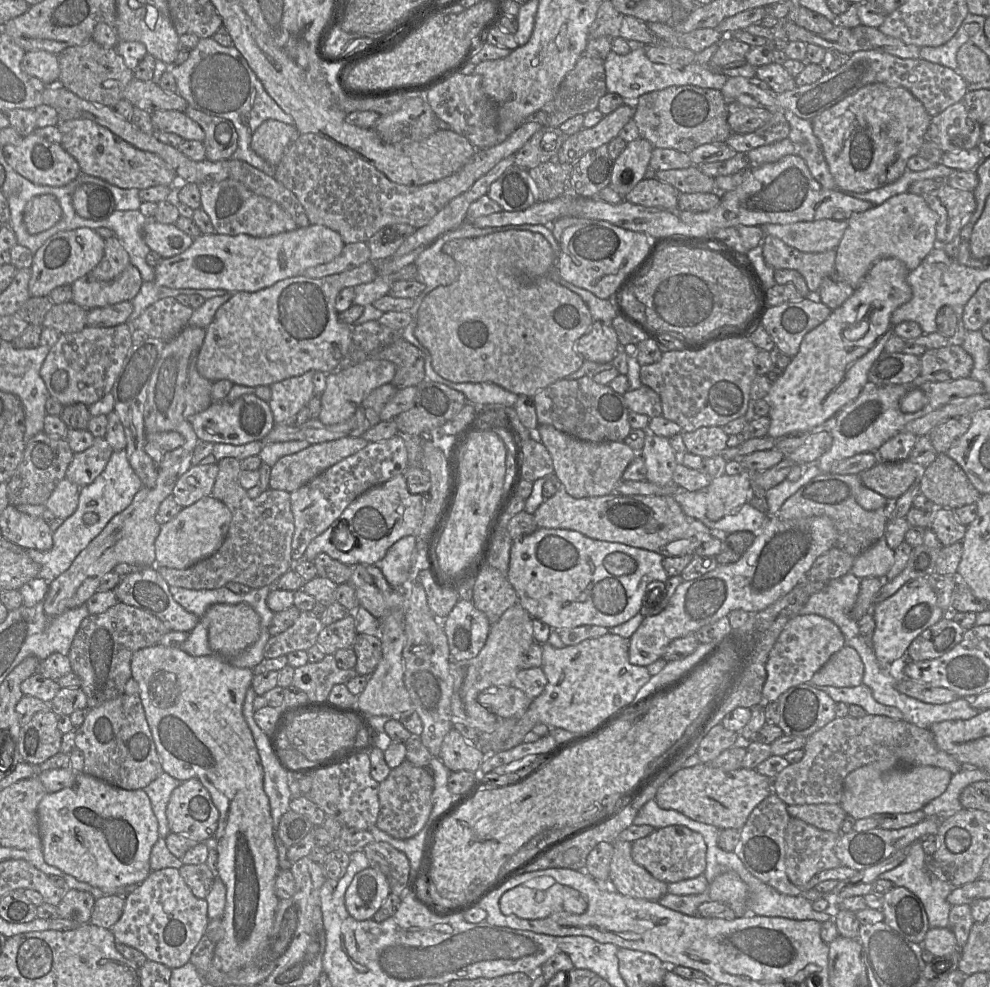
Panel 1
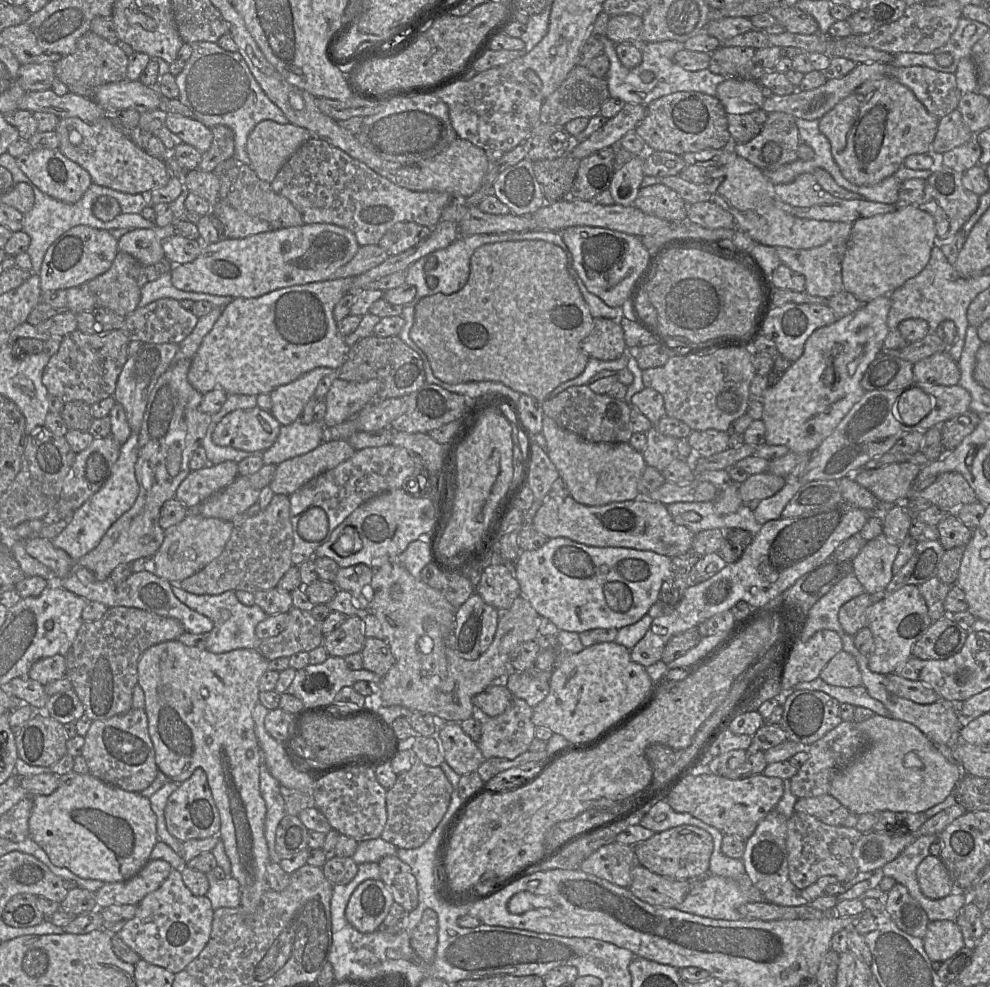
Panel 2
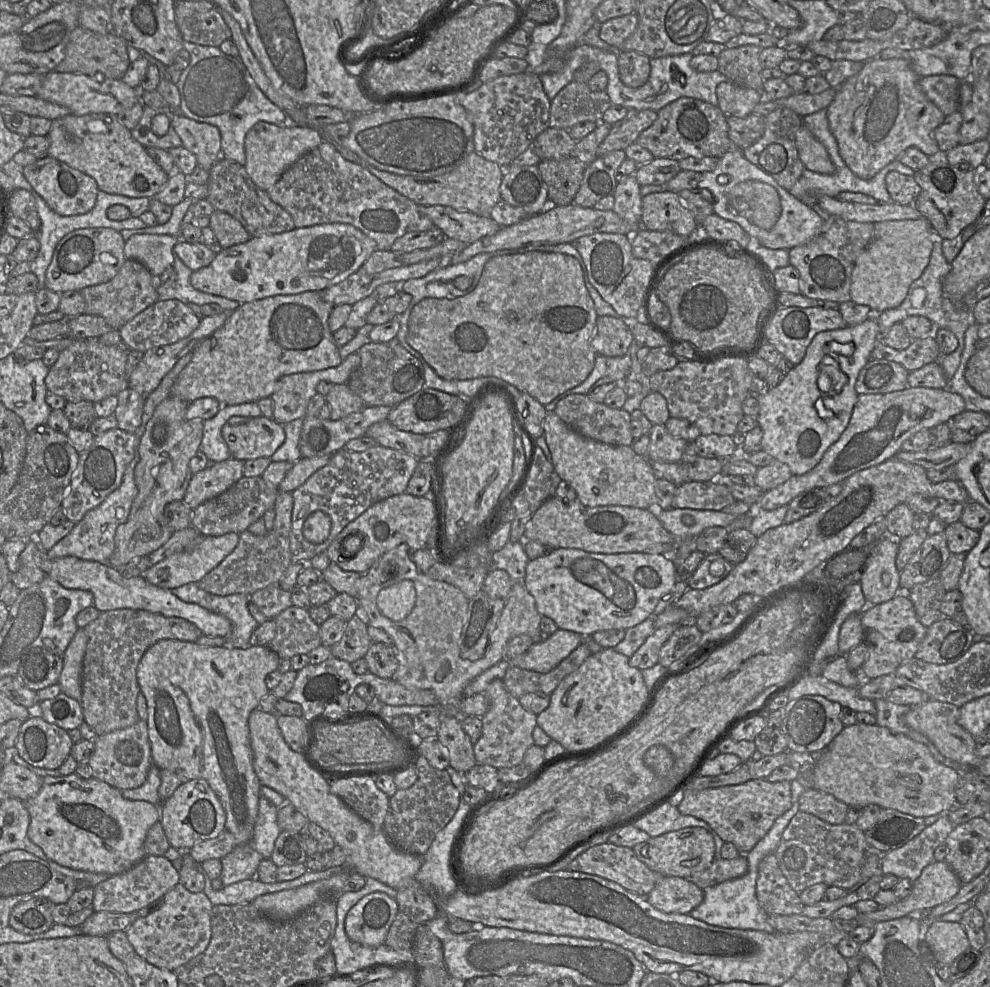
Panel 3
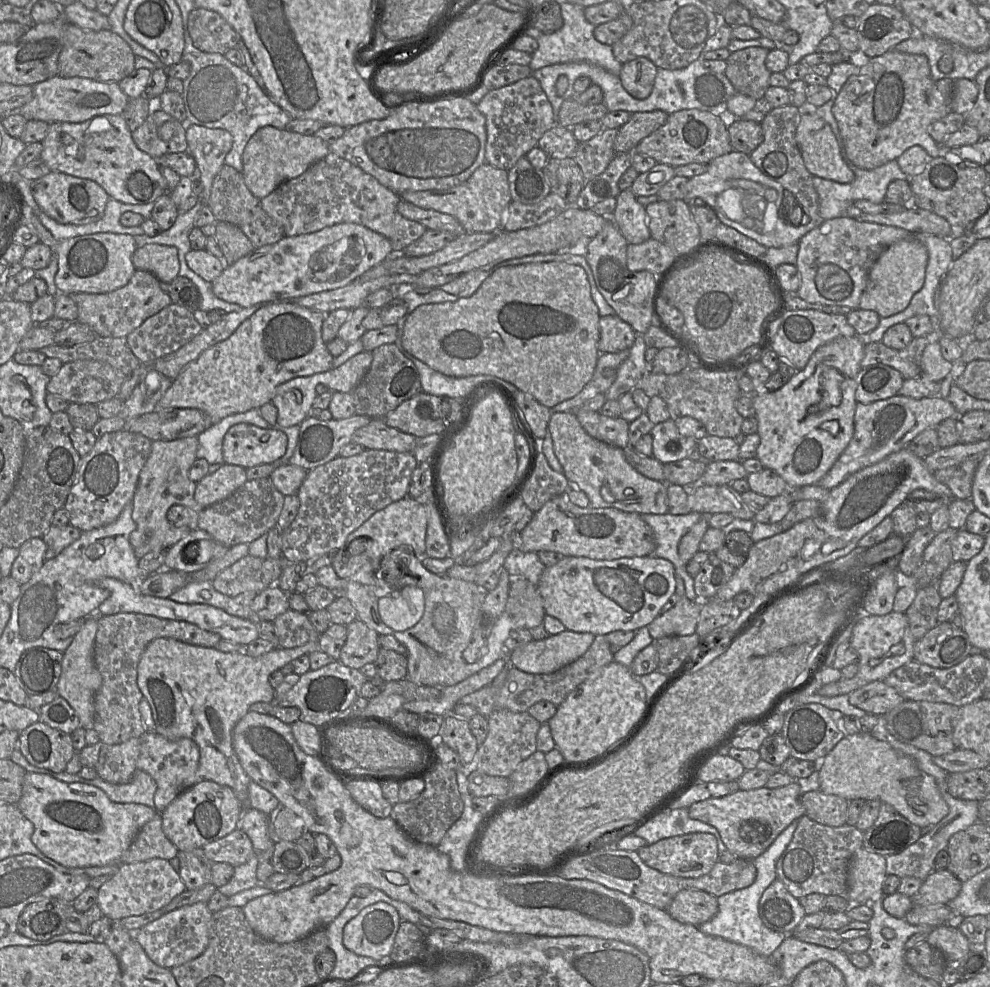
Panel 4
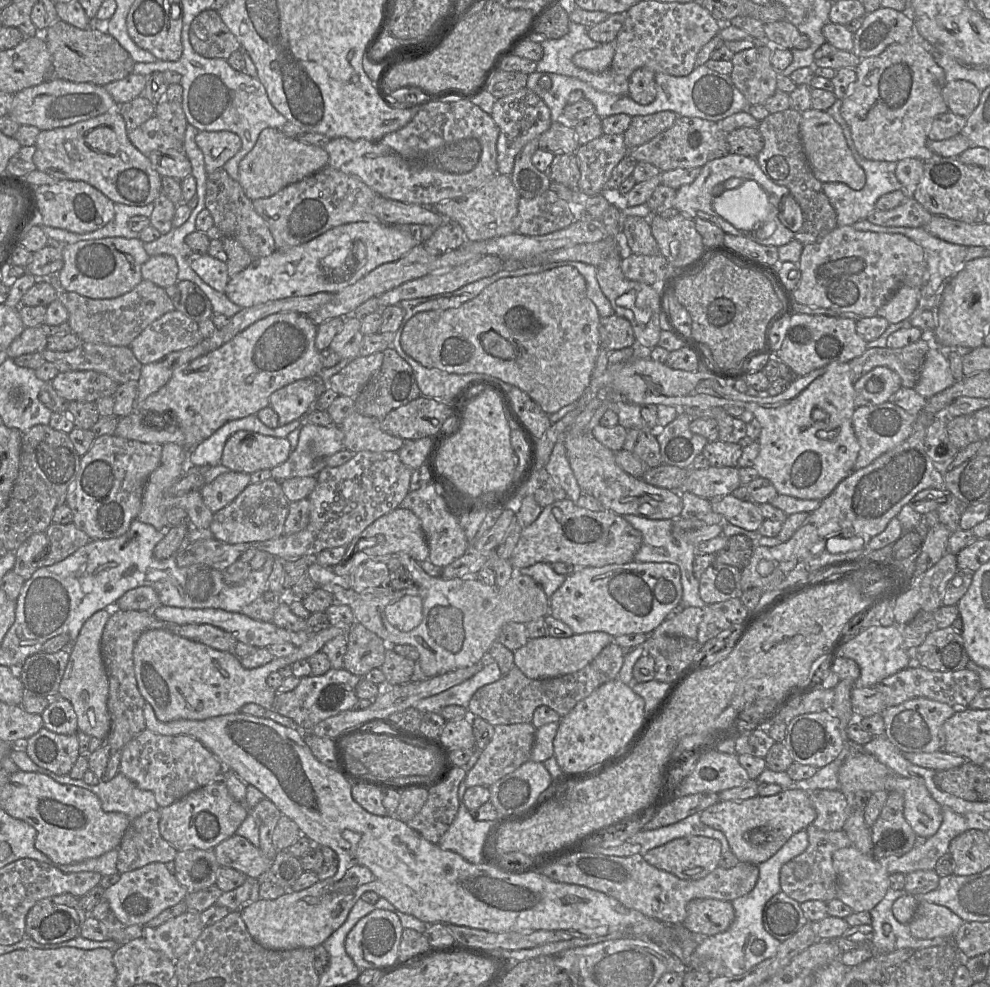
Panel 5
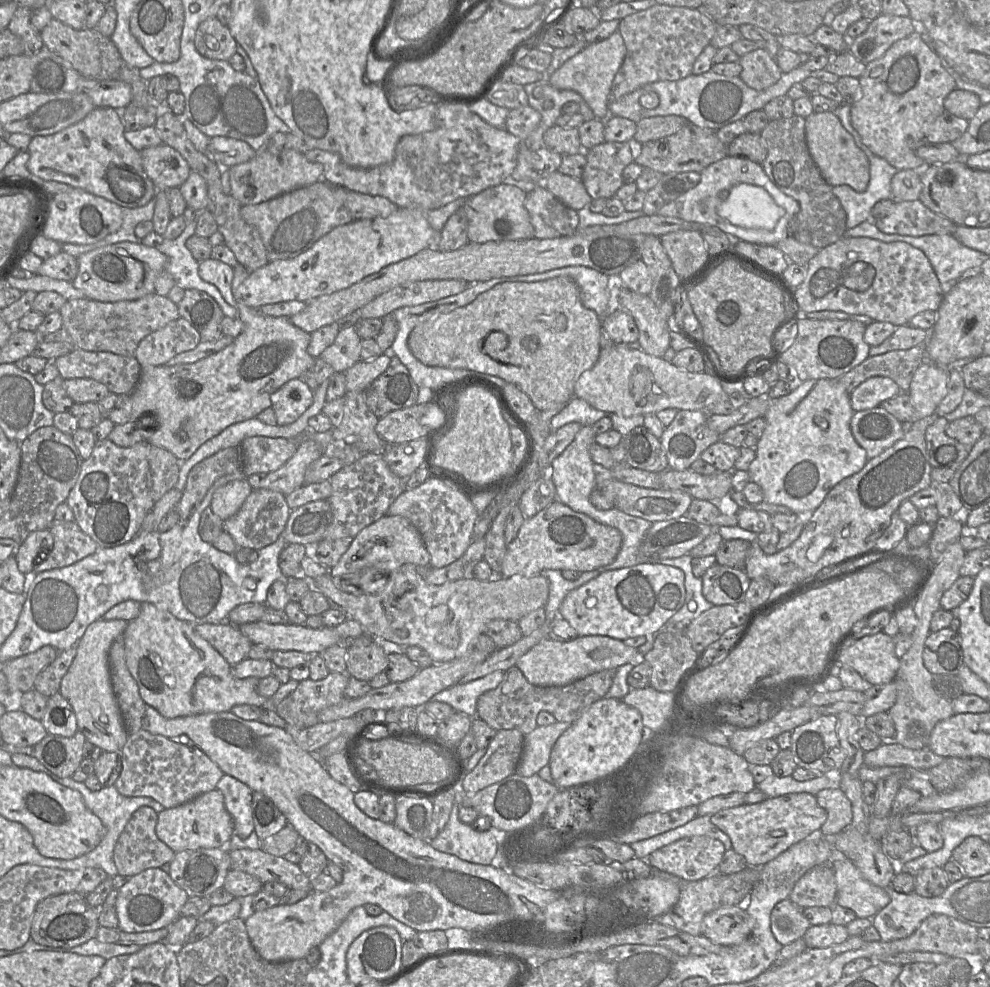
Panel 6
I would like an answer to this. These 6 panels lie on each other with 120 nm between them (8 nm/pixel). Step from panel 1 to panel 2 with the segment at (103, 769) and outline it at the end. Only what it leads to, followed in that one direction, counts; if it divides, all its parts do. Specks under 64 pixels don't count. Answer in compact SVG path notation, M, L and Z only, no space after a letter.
M132 708L125 714L92 721L84 740L81 755L87 763L88 773L107 784L140 793L155 780L159 772L145 709Z

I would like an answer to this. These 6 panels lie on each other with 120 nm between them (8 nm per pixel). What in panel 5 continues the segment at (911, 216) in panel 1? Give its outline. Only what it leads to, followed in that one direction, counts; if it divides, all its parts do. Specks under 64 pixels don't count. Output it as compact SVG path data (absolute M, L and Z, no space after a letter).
M903 285L878 310L890 324L908 319L918 306L921 289Z

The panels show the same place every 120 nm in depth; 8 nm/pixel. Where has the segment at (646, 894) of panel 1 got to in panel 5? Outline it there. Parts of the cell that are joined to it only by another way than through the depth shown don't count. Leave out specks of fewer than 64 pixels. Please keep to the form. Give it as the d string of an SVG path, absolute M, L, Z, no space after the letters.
M697 898L687 905L684 927L699 936L712 936L726 931L735 918L730 901Z

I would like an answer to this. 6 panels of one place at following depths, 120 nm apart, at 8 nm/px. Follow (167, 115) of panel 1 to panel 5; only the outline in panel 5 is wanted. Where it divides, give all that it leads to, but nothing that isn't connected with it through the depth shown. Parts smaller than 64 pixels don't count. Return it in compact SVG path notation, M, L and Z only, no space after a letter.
M199 131L195 142L203 153L207 174L223 168L242 146L240 138L230 131Z

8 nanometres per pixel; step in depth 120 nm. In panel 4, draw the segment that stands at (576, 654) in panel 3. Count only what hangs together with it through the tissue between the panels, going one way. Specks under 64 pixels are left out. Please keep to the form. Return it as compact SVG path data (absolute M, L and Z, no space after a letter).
M595 636L593 643L585 654L553 673L531 674L512 667L502 686L487 685L462 697L458 704L473 706L478 714L486 718L498 710L526 712L533 704L542 700L550 701L558 706L580 684L591 677L595 677L602 668L613 661L614 648L608 642L606 636Z

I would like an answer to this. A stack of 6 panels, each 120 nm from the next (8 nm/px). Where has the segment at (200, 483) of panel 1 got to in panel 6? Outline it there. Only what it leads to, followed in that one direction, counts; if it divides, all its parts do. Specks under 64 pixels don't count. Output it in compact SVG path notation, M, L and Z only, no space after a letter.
M247 478L230 481L214 492L210 507L225 521L239 511L252 490Z

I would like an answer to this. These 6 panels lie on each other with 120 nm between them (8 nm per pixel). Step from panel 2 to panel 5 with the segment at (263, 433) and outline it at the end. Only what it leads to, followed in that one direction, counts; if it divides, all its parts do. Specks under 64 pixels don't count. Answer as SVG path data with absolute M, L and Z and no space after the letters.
M240 430L226 441L221 463L230 471L252 474L259 470L272 470L284 463L290 454L287 438Z

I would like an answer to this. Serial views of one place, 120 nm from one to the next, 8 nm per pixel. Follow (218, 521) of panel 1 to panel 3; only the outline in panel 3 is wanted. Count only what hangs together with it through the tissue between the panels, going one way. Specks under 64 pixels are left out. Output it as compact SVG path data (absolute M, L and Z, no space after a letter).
M227 533L221 536L202 536L201 542L191 551L175 553L158 562L142 575L147 582L165 589L175 589L189 583L198 583L217 567L236 548L240 534Z

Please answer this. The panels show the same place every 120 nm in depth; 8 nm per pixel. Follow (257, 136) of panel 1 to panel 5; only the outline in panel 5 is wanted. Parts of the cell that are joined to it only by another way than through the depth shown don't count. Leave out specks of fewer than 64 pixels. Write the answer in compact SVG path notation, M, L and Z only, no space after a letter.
M266 128L259 134L252 150L241 160L238 182L250 200L269 198L286 186L322 170L328 162L329 155L324 148L289 138L279 129Z

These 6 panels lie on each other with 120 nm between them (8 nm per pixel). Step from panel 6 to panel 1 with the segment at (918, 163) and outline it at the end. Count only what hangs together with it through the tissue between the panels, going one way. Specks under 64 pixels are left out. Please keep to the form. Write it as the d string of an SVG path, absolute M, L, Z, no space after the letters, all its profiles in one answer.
M874 83L826 109L811 123L837 188L844 192L866 193L891 184L902 176L909 158L918 155L927 138L931 118L923 104L904 87Z

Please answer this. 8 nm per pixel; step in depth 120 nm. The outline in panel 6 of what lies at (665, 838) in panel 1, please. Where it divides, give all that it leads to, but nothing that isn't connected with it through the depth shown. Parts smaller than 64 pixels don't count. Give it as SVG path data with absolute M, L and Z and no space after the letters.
M694 835L655 850L647 862L653 869L686 881L698 881L717 871L724 853L724 844L718 839Z

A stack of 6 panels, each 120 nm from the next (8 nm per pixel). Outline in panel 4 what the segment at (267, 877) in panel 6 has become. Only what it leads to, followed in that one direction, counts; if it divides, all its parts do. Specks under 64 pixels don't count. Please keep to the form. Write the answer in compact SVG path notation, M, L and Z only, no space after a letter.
M239 828L204 845L202 850L211 861L226 862L233 867L244 864L255 853L250 838Z

